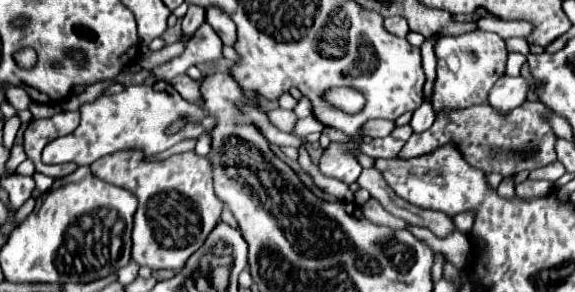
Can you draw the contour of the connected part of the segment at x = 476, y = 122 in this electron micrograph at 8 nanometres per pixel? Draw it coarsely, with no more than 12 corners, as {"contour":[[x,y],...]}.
{"contour":[[524,101],[436,115],[398,157],[456,143],[472,167],[510,177],[556,161],[548,107]]}

